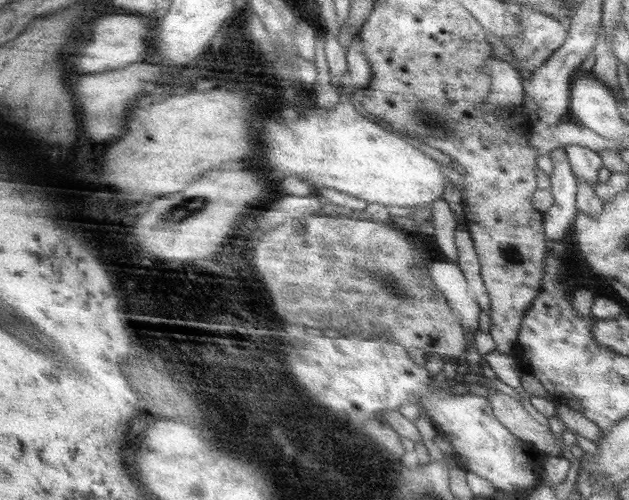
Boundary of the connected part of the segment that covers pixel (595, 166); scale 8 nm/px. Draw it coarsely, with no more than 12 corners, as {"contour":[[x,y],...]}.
{"contour":[[565,145],[577,181],[598,184],[598,152]]}

